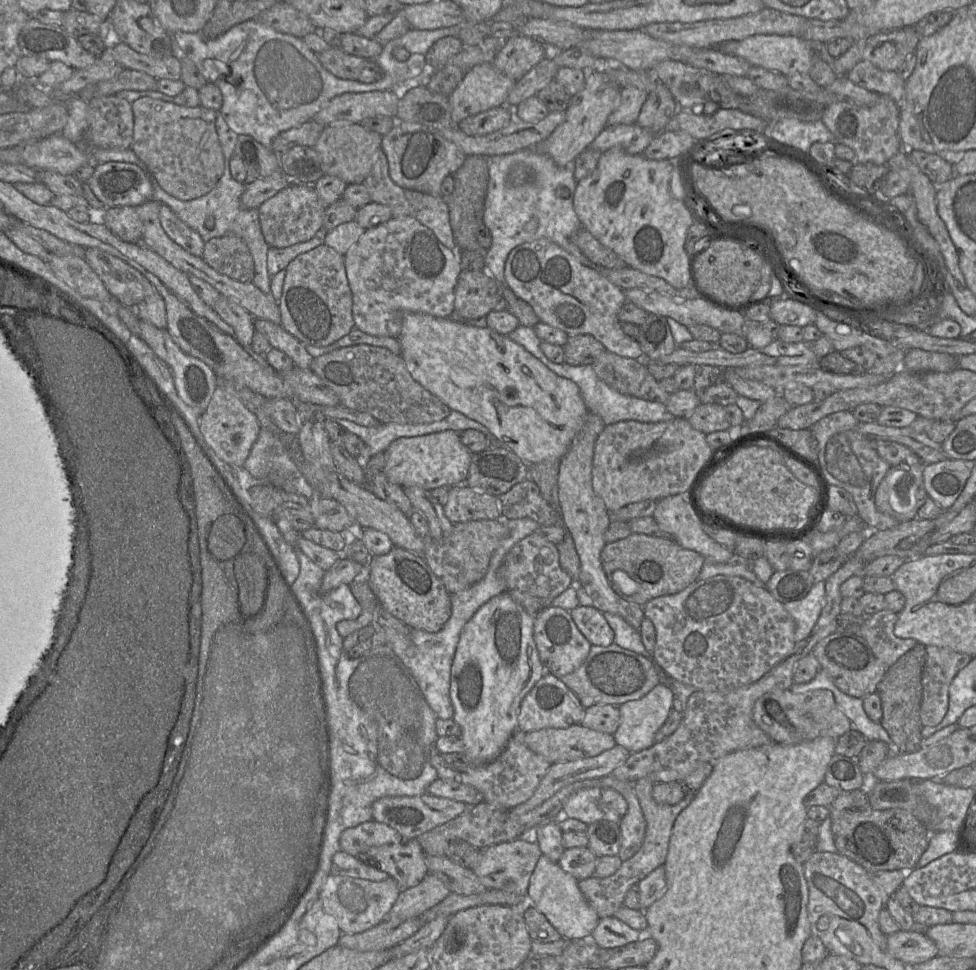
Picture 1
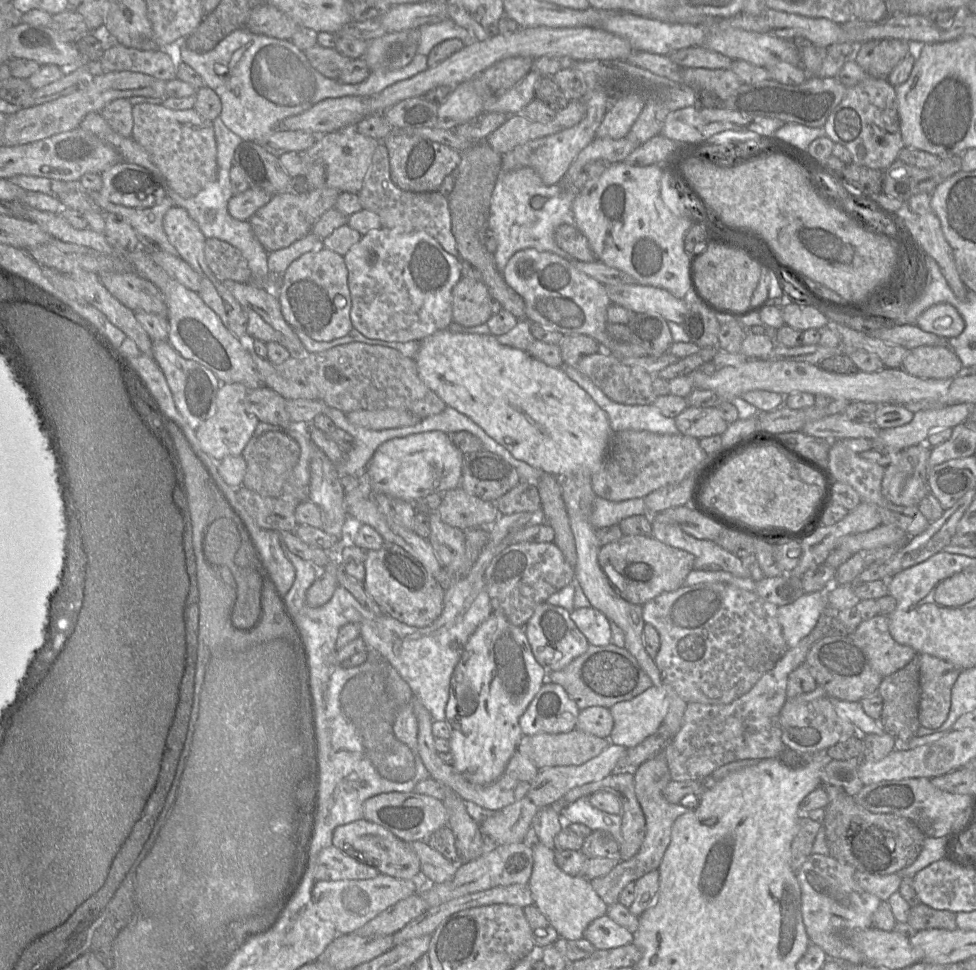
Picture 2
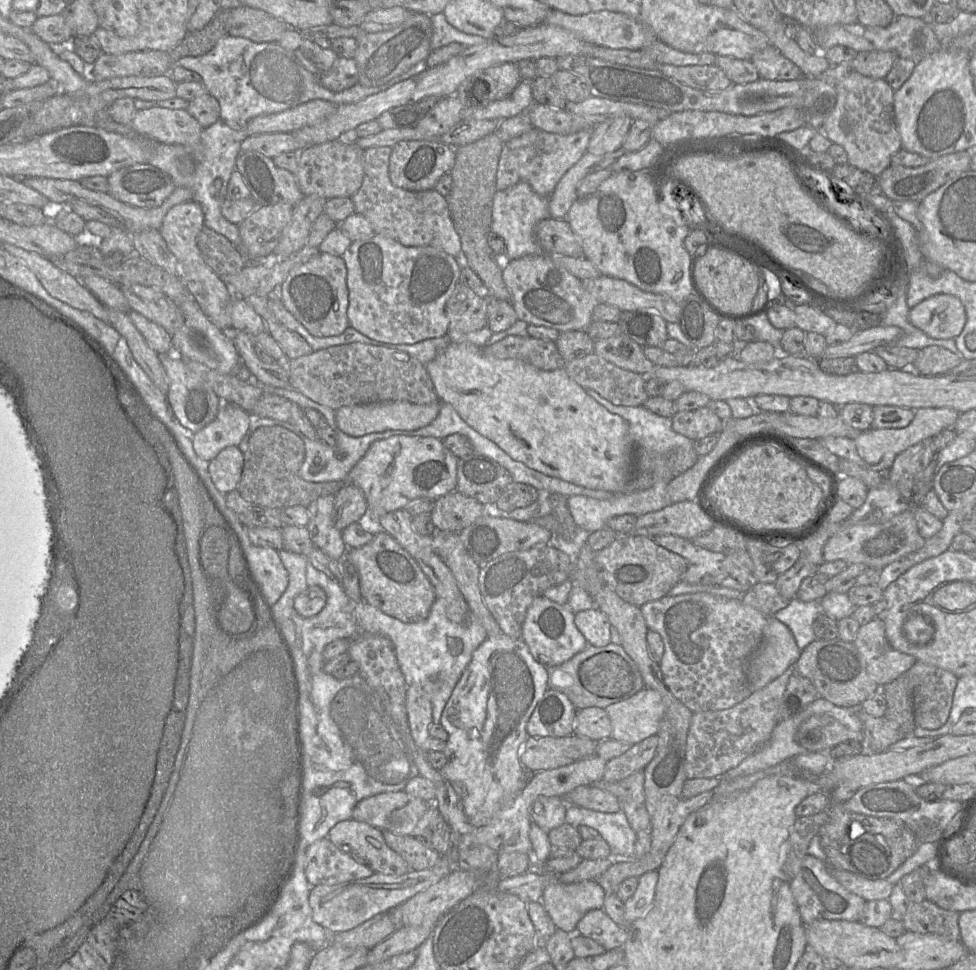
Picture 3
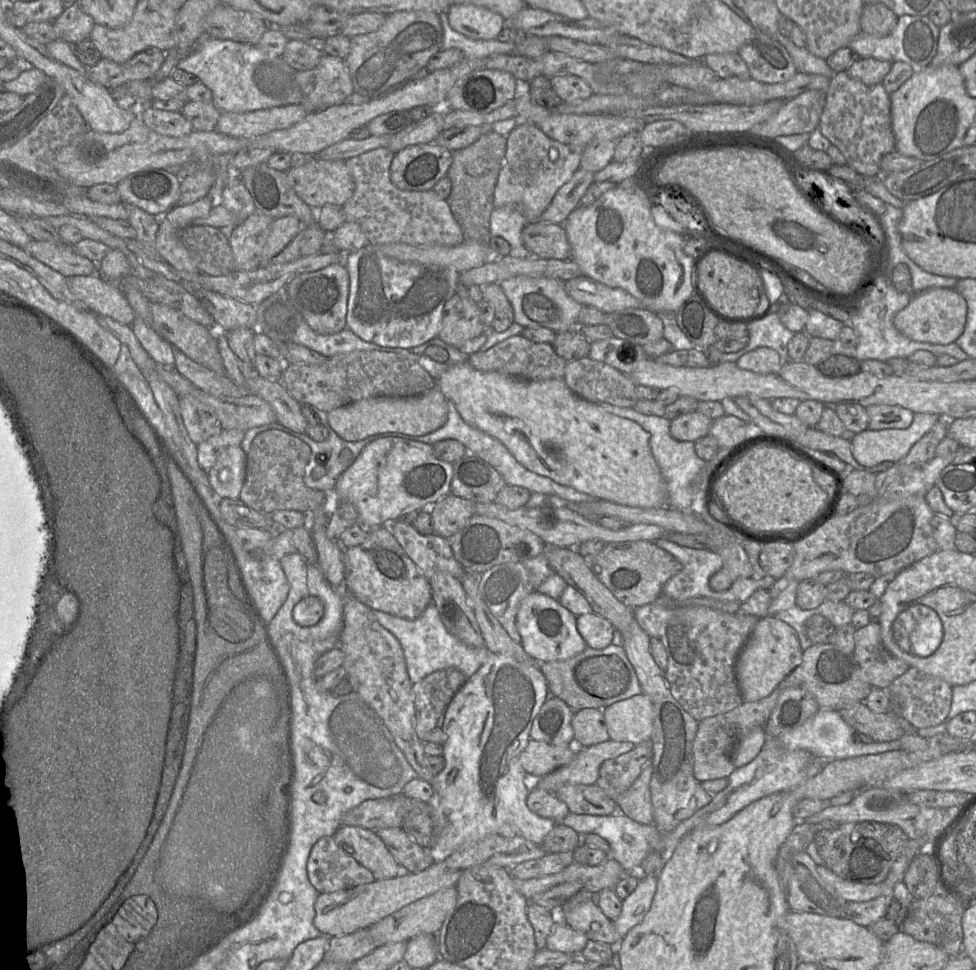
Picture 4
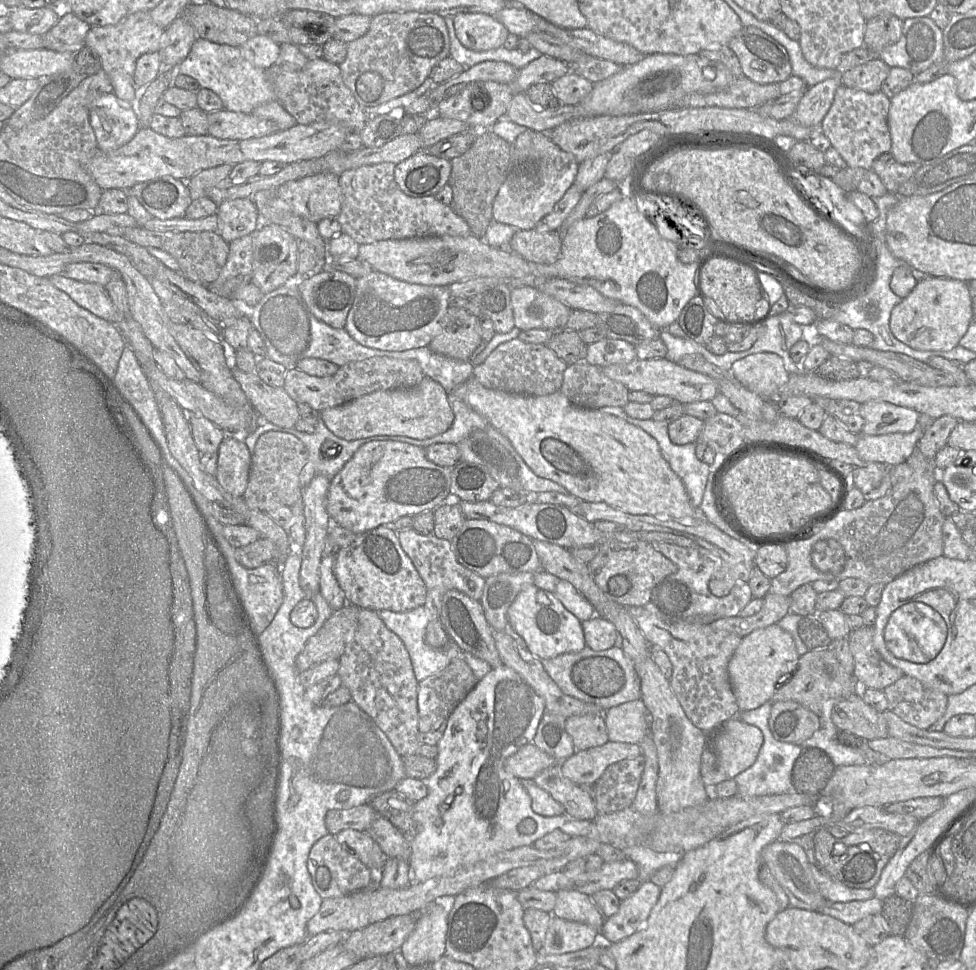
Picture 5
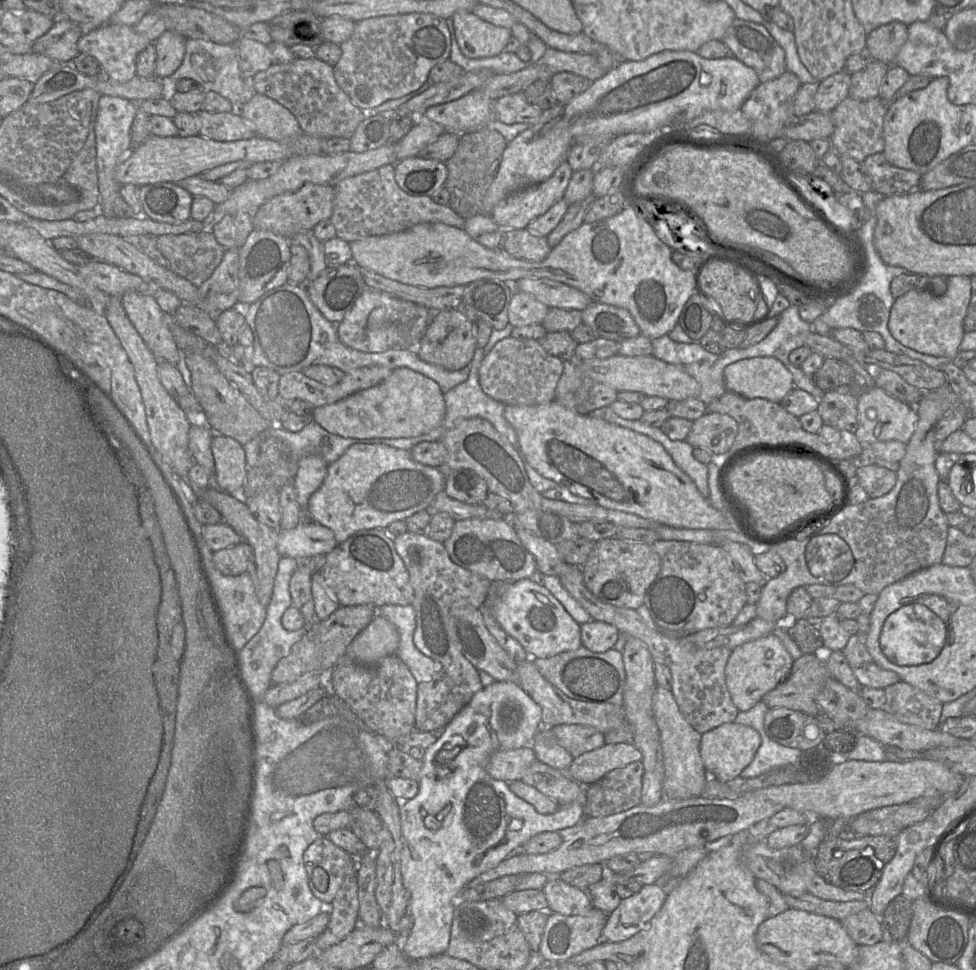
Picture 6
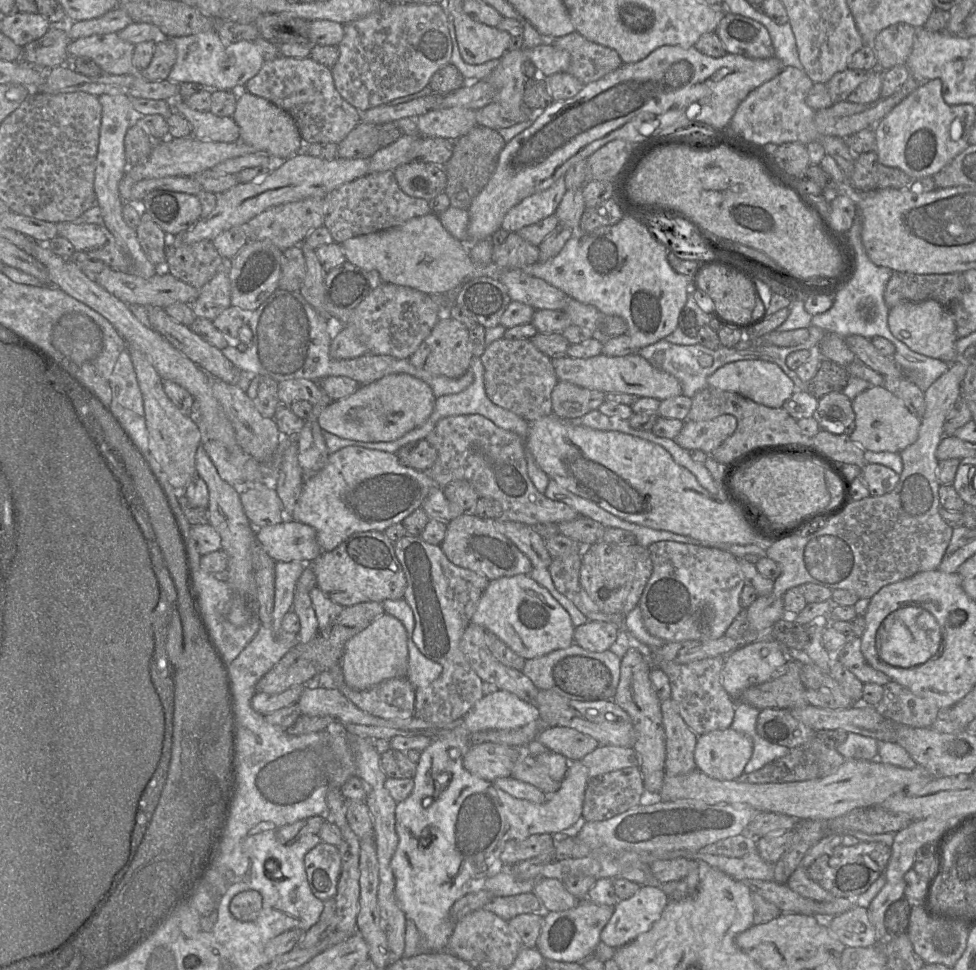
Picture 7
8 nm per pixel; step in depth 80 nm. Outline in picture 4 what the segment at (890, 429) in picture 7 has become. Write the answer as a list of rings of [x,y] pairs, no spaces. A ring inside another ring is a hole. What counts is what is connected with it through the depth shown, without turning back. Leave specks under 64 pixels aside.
[[[877,404],[866,408],[868,429],[906,429],[914,419],[914,412],[899,405]]]

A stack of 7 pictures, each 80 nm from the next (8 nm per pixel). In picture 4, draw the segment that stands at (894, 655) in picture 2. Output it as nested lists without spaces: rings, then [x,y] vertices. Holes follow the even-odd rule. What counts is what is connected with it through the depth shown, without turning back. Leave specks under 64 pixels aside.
[[[872,620],[869,625],[856,630],[854,641],[854,658],[873,688],[887,689],[910,668],[885,648],[877,620]]]

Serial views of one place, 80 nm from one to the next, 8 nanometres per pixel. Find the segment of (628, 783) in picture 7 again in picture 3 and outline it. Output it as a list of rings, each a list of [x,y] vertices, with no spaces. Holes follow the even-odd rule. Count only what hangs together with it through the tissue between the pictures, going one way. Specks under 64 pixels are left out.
[[[657,734],[631,745],[625,753],[607,762],[602,779],[608,782],[615,782],[635,772],[643,771],[654,758],[657,746]]]

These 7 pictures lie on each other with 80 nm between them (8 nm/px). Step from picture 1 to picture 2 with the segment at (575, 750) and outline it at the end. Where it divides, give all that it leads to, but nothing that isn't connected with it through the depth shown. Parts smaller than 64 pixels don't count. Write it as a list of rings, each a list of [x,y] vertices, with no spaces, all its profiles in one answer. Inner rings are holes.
[[[575,728],[566,733],[523,735],[517,749],[542,770],[554,766],[581,765],[599,755],[609,744],[609,738],[597,737]]]

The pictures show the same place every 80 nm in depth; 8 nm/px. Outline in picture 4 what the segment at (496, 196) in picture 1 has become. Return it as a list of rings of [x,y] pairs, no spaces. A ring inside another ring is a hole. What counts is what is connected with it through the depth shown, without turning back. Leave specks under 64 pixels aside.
[[[515,207],[494,208],[490,219],[490,235],[504,238],[511,246],[513,257],[532,256],[527,252],[522,239],[527,224],[524,215]]]

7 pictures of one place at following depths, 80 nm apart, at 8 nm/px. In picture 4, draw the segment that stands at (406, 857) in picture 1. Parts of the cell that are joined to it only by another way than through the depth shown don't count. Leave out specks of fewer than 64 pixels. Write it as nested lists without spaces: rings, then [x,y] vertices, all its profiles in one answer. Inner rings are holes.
[[[340,826],[333,838],[343,851],[369,869],[376,878],[394,878],[402,874],[403,868],[396,862],[375,831],[357,826]]]

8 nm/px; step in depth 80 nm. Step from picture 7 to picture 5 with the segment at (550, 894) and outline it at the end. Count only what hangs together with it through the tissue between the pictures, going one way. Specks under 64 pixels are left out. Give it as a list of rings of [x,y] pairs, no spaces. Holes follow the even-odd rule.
[[[558,890],[552,914],[568,921],[580,922],[595,928],[599,933],[605,917],[587,894],[574,890]]]

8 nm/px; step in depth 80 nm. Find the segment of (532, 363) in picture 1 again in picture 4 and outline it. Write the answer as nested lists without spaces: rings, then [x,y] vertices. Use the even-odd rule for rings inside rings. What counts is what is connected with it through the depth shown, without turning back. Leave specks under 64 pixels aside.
[[[467,360],[444,371],[437,379],[437,386],[445,398],[454,403],[467,424],[499,440],[528,470],[599,500],[641,508],[668,504],[666,482],[653,457],[650,434],[638,423],[580,398],[569,389],[564,378],[521,380],[495,371],[474,369]]]

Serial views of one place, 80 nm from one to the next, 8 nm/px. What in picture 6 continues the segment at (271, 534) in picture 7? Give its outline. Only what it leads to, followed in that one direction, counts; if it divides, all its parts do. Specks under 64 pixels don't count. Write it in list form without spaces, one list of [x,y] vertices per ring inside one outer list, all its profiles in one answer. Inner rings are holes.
[[[302,521],[296,527],[285,530],[278,529],[277,550],[281,557],[309,559],[318,554],[326,555],[338,545],[331,529],[312,521]]]

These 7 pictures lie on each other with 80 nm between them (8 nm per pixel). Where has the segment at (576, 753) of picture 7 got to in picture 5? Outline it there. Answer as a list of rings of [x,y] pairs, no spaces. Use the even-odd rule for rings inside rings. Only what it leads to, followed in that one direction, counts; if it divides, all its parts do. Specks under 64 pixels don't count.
[[[604,713],[571,716],[566,719],[565,730],[577,751],[601,746],[609,741]]]

